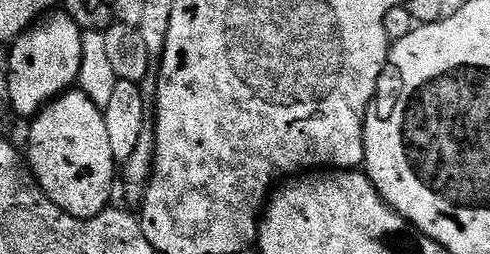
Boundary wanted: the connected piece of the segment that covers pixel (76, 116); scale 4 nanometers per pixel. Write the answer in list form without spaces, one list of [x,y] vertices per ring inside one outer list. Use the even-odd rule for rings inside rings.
[[[65,92],[35,115],[30,125],[26,162],[40,191],[76,218],[93,218],[109,209],[108,197],[112,194],[112,177],[118,174],[118,162],[112,156],[103,109],[82,93]]]

